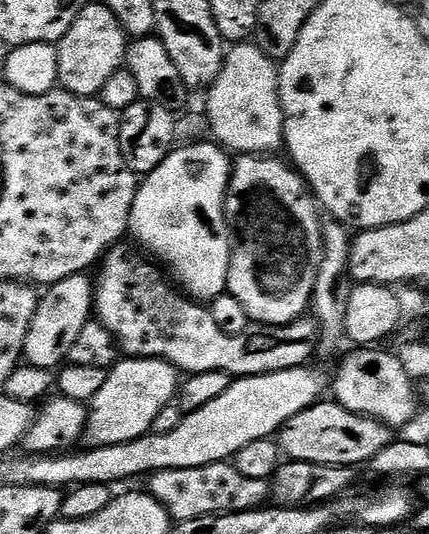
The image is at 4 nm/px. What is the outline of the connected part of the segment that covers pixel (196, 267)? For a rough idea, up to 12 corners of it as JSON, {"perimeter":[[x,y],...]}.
{"perimeter":[[179,145],[132,238],[202,304],[227,293],[231,155]]}

